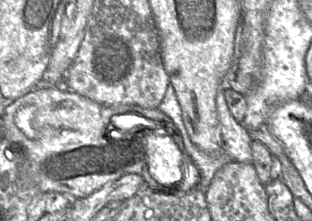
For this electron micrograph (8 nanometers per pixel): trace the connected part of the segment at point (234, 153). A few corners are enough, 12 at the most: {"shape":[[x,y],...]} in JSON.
{"shape":[[224,91],[216,95],[222,151],[231,161],[252,163],[251,137],[231,114]]}

